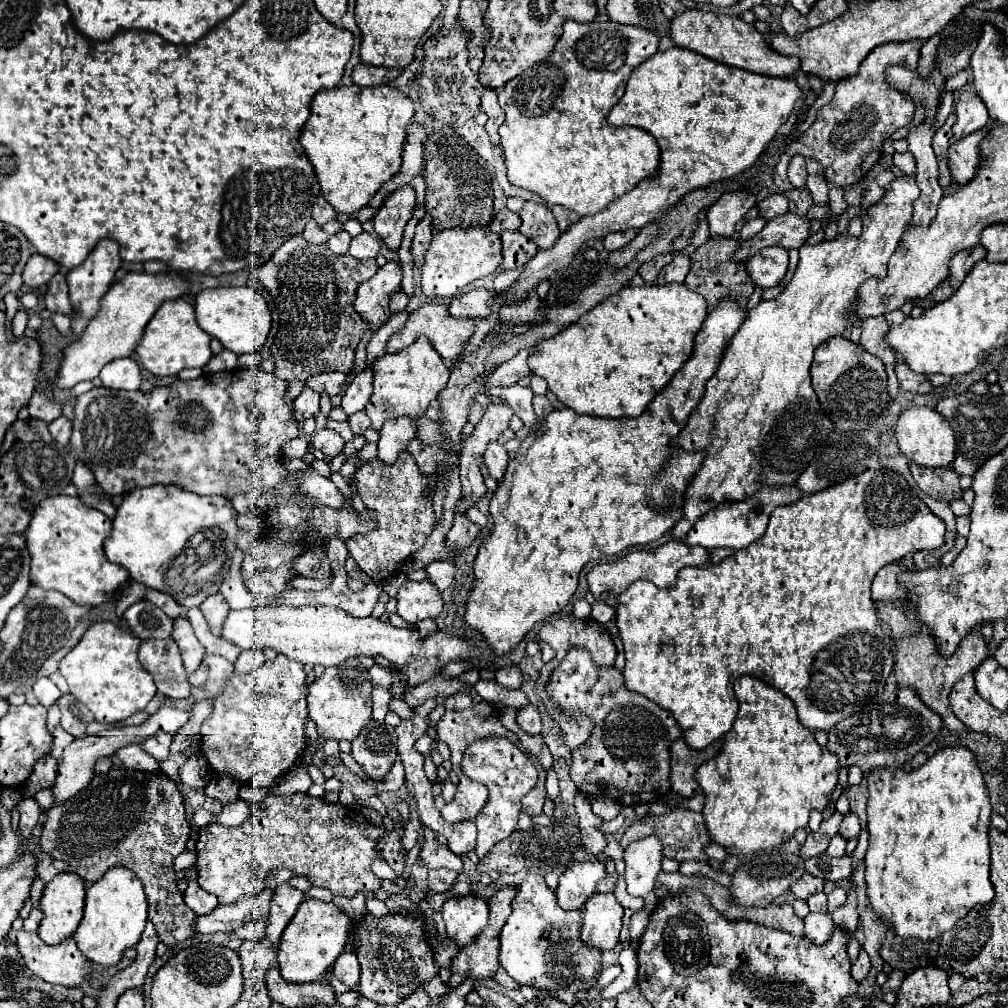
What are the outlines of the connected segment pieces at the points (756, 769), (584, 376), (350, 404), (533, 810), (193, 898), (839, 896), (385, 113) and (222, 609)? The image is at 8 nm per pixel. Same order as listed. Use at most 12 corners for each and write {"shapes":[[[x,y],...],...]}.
{"shapes":[[[737,678],[739,714],[695,778],[729,854],[825,812],[839,758],[791,698]],[[625,286],[537,342],[577,414],[639,416],[691,356],[707,302]],[[373,370],[353,374],[341,406],[345,414],[365,408],[373,390]],[[535,762],[539,782],[521,798],[525,814],[539,816],[545,800],[545,770]],[[195,866],[186,869],[183,894],[195,914],[209,914],[219,902],[199,888]],[[835,888],[829,896],[829,912],[843,906],[847,896],[843,888]],[[319,90],[299,142],[323,198],[363,208],[401,166],[413,102]],[[221,593],[209,596],[201,612],[215,634],[230,610]]]}

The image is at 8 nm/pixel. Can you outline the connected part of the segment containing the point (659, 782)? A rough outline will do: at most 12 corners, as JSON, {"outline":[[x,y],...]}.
{"outline":[[575,646],[545,690],[593,720],[581,792],[623,806],[671,792],[671,712]]}

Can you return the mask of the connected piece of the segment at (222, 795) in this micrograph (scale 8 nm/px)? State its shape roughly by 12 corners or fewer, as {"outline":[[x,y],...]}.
{"outline":[[229,776],[213,778],[205,794],[223,804],[239,800],[239,784]]}

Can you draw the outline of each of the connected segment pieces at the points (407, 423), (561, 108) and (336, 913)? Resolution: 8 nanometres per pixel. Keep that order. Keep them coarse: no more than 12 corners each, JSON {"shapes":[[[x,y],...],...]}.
{"shapes":[[[415,420],[383,424],[377,456],[391,464],[415,438]],[[565,22],[499,88],[509,182],[587,216],[659,166],[607,112],[659,38]],[[303,900],[281,934],[281,976],[323,980],[351,920],[333,902]]]}

